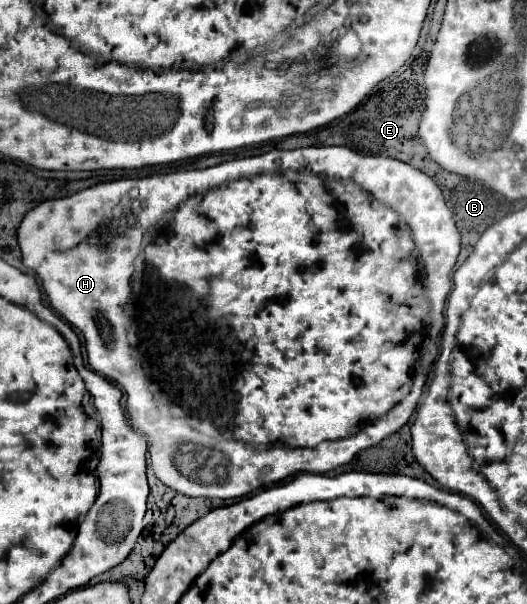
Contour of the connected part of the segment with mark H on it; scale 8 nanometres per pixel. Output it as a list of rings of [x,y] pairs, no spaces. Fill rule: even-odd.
[[[306,147],[306,149],[292,149],[292,151],[274,149],[264,155],[234,159],[234,161],[226,161],[216,167],[198,169],[198,171],[175,171],[168,175],[152,175],[152,177],[144,177],[144,179],[120,179],[120,181],[100,183],[100,185],[82,189],[70,197],[50,199],[50,201],[40,203],[38,207],[34,207],[30,213],[24,215],[24,219],[18,227],[18,243],[22,249],[22,263],[42,283],[48,303],[66,321],[70,321],[76,329],[82,331],[90,367],[126,391],[126,407],[128,407],[130,423],[136,431],[140,431],[144,435],[144,439],[148,443],[148,453],[150,453],[150,463],[152,463],[154,475],[164,485],[172,487],[178,493],[184,493],[190,497],[218,497],[218,499],[244,497],[260,487],[268,487],[272,483],[284,481],[296,473],[326,473],[330,469],[346,465],[358,451],[378,445],[384,437],[398,431],[410,419],[410,415],[416,411],[416,407],[419,405],[429,368],[438,356],[438,341],[445,326],[444,303],[446,303],[446,297],[452,287],[450,271],[456,265],[456,259],[460,253],[460,233],[452,221],[452,211],[446,207],[440,187],[426,173],[422,173],[422,171],[414,169],[412,165],[406,165],[398,159],[360,155],[348,147]],[[62,201],[102,201],[104,205],[100,207],[98,215],[102,215],[110,223],[110,245],[98,245],[100,235],[96,231],[92,231],[88,241],[82,241],[76,247],[66,249],[66,251],[52,251],[48,247],[42,247],[42,243],[38,243],[38,247],[36,247],[34,233],[42,233],[42,215],[62,215],[62,213],[70,211],[70,205],[64,205]],[[174,209],[178,209],[178,211],[174,213],[172,222],[164,222],[164,216]],[[418,335],[420,335],[420,353],[422,353],[422,335],[425,335],[423,339],[425,352],[420,357],[419,373],[413,377],[412,391],[408,393],[410,377],[412,377],[412,371],[418,361]],[[178,427],[182,427],[184,439],[196,437],[198,441],[218,441],[218,443],[230,441],[228,443],[228,463],[210,465],[208,483],[192,481],[190,477],[182,475],[178,471],[178,467],[174,465],[174,453],[178,451]],[[244,443],[266,445],[268,449],[252,449]]]

